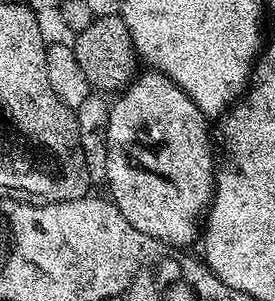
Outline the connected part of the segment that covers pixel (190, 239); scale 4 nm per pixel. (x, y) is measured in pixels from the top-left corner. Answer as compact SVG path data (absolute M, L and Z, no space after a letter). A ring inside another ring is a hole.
M159 71L141 72L135 78L135 81L119 94L120 97L115 102L111 102L108 110L108 130L104 136L106 143L106 186L112 194L110 200L112 204L118 207L118 211L122 211L122 215L126 215L128 222L138 231L145 232L153 239L163 242L165 246L171 245L192 245L197 244L198 238L202 233L202 218L207 214L208 206L212 204L212 190L214 188L214 161L212 165L212 145L208 142L208 125L206 115L196 106L189 98L176 86L174 82ZM132 169L136 169L137 177L132 177Z

